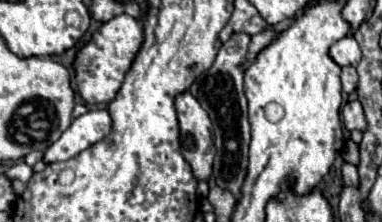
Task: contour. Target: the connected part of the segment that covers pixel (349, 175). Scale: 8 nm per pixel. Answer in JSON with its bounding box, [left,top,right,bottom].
[341,161,359,185]

